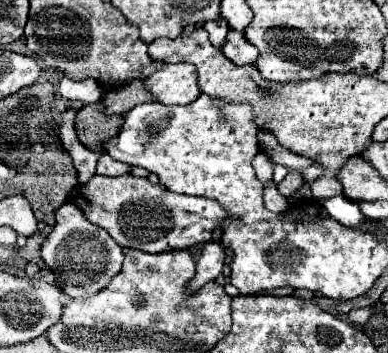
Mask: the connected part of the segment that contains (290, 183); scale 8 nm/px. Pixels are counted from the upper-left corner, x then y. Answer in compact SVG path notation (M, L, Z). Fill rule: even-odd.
M291 171L291 173L287 173L287 177L285 177L277 187L279 187L279 191L281 191L285 197L289 197L289 195L295 193L303 183L305 183L305 181L301 181L301 173Z

